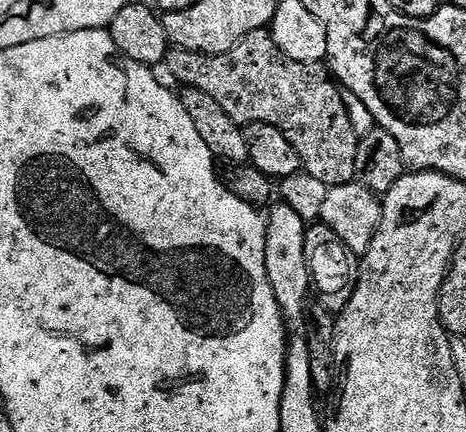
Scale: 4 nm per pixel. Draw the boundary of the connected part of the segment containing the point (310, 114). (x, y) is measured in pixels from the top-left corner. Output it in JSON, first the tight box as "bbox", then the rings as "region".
{"bbox":[164,29,359,188],"region":[[[263,29],[256,33],[248,33],[244,41],[240,41],[228,53],[205,55],[192,53],[179,47],[166,53],[164,67],[170,70],[170,75],[176,82],[182,83],[183,88],[195,87],[200,93],[208,93],[214,98],[216,105],[232,117],[240,125],[247,123],[263,123],[276,125],[292,141],[292,149],[300,153],[305,171],[316,181],[324,181],[328,188],[348,185],[356,179],[356,153],[358,152],[359,137],[349,120],[349,111],[342,99],[343,88],[339,86],[333,75],[322,63],[301,63],[292,61],[276,45],[269,30]]]}

